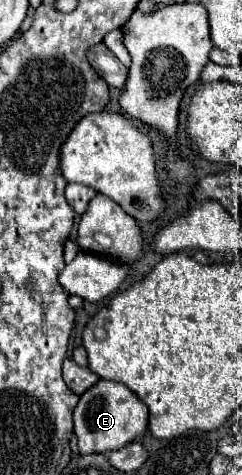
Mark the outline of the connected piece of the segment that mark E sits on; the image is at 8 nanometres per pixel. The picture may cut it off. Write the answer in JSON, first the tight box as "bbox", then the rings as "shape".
{"bbox":[74,380,148,454],"shape":[[[98,380],[80,396],[74,408],[74,434],[82,454],[106,454],[128,446],[148,430],[148,406],[124,384],[114,380]]]}

